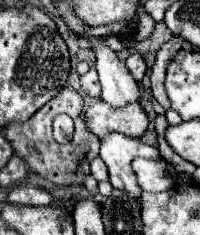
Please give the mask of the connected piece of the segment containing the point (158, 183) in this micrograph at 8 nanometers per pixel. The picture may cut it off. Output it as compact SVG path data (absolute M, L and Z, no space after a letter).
M136 157L132 161L132 171L136 173L136 179L138 179L138 185L142 191L160 193L160 191L166 191L176 185L174 167L162 159L152 161L152 159Z

